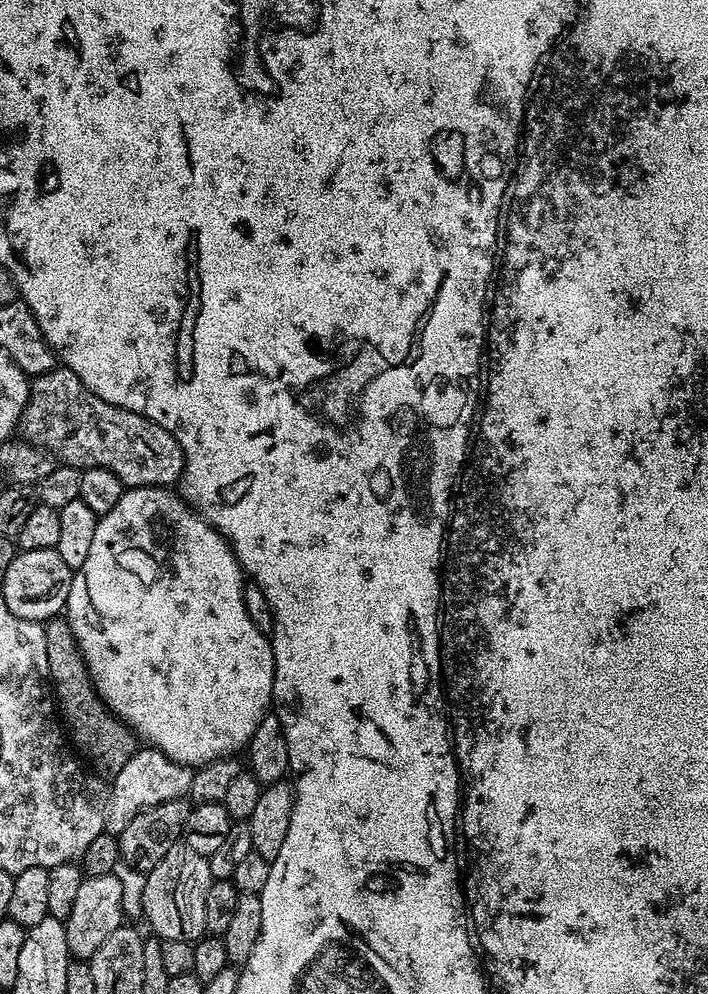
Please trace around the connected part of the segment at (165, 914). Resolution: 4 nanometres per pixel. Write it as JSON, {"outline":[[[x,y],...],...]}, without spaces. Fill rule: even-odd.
{"outline":[[[183,842],[175,844],[170,850],[170,854],[166,854],[166,858],[162,858],[162,862],[158,862],[158,866],[154,866],[152,871],[144,877],[143,919],[148,919],[149,926],[157,932],[153,933],[161,941],[186,940],[195,942],[199,940],[206,932],[206,894],[212,881],[212,871],[208,865],[208,857],[198,854]]]}

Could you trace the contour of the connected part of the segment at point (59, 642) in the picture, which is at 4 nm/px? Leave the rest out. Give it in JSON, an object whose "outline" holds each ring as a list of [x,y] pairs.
{"outline":[[[53,618],[47,621],[44,624],[44,633],[46,634],[46,662],[48,663],[50,688],[54,693],[59,715],[66,725],[67,735],[75,751],[101,777],[116,776],[118,770],[122,770],[122,766],[130,762],[130,758],[137,750],[136,733],[109,710],[104,699],[98,694],[92,681],[92,675],[88,673],[84,655],[80,653],[80,647],[67,619]]]}

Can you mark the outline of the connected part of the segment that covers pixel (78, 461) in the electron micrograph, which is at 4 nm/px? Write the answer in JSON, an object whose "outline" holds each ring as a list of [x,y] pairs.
{"outline":[[[58,366],[52,372],[35,377],[31,381],[28,404],[20,419],[19,427],[24,428],[23,435],[32,443],[48,449],[60,464],[68,464],[72,468],[105,468],[118,478],[128,488],[155,488],[157,486],[172,486],[184,473],[184,451],[177,440],[162,426],[158,426],[150,418],[142,414],[134,414],[125,408],[114,406],[98,394],[94,394],[68,368]]]}

